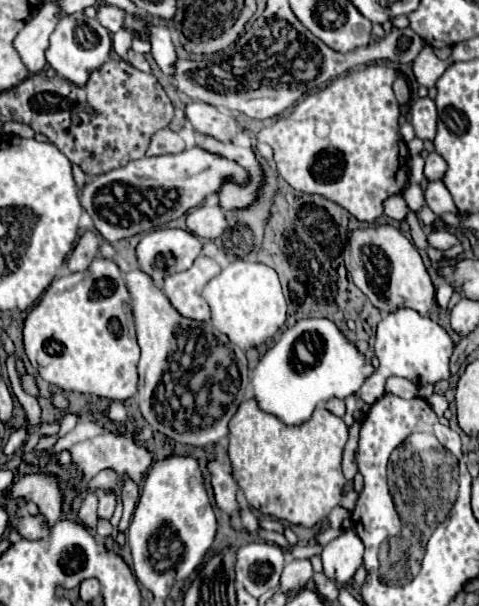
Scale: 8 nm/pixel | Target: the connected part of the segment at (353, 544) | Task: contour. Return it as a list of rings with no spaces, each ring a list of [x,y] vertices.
[[[352,529],[346,531],[338,539],[324,545],[320,553],[324,575],[338,585],[346,585],[362,565],[362,553],[364,545],[360,543],[360,537]]]

